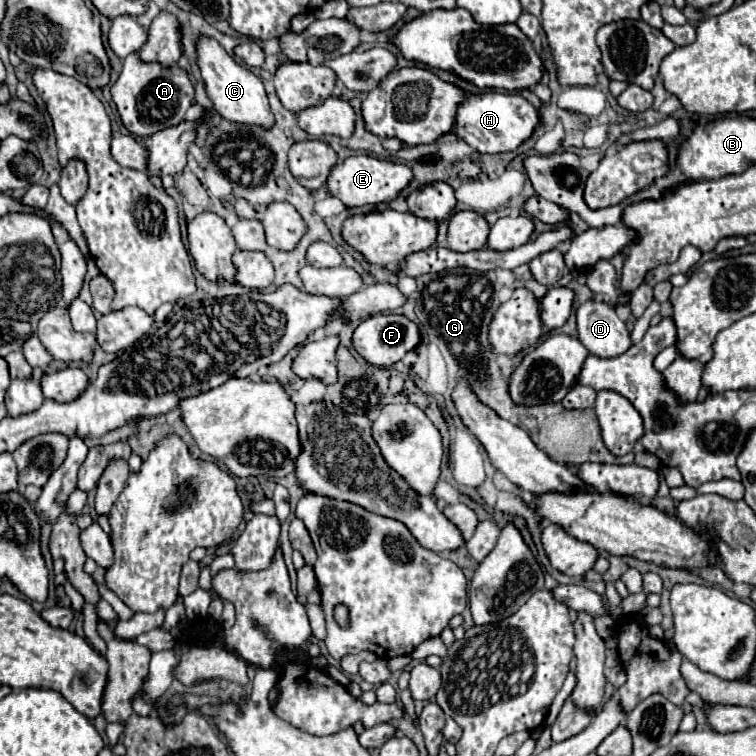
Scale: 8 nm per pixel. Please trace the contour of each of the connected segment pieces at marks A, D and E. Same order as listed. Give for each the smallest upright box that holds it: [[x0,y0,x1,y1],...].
[[111,52,193,138],[577,300,631,358],[327,154,413,208]]

